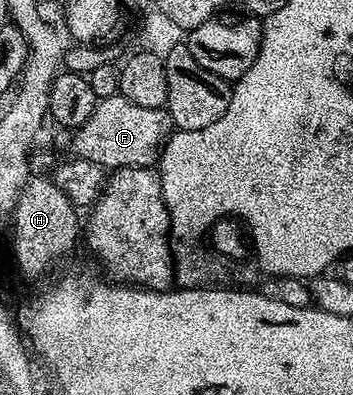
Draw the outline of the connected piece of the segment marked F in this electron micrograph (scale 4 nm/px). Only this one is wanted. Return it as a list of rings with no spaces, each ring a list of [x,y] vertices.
[[[123,94],[100,98],[93,116],[74,131],[71,142],[74,157],[93,160],[93,164],[114,172],[121,168],[151,168],[163,154],[163,146],[173,133],[171,115],[164,108],[140,108]]]

